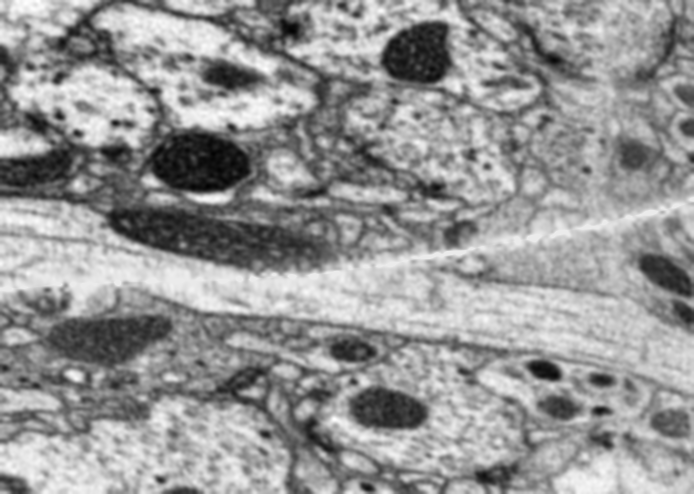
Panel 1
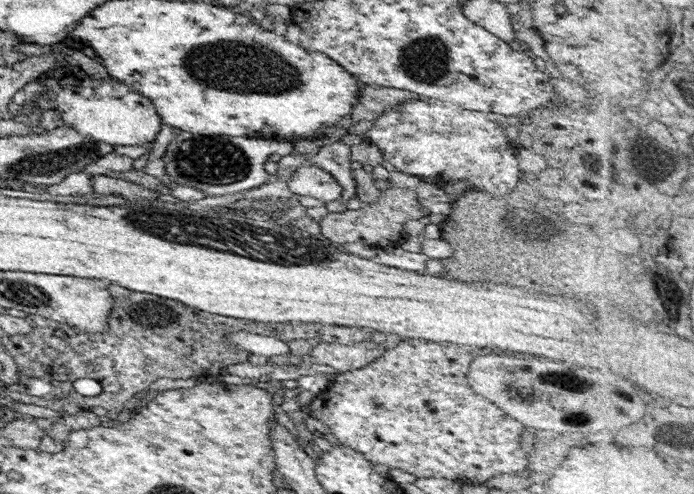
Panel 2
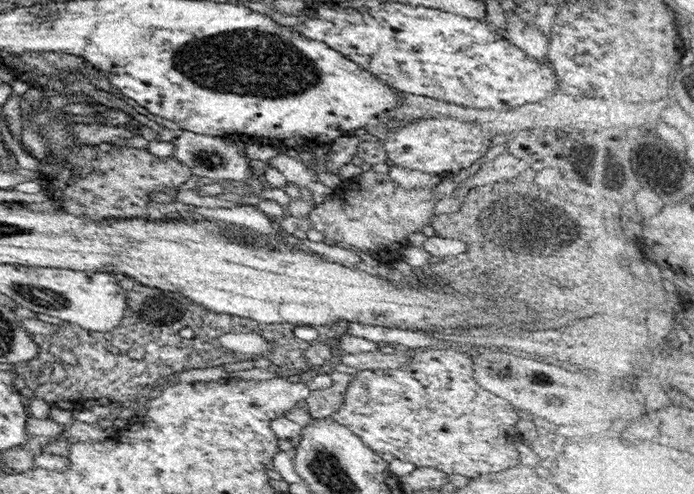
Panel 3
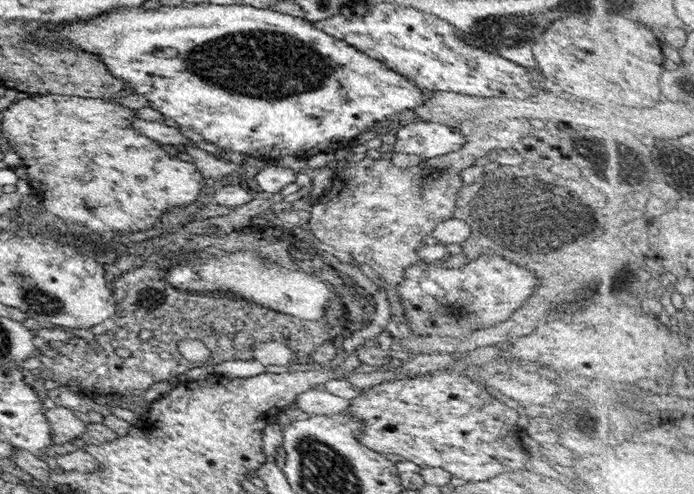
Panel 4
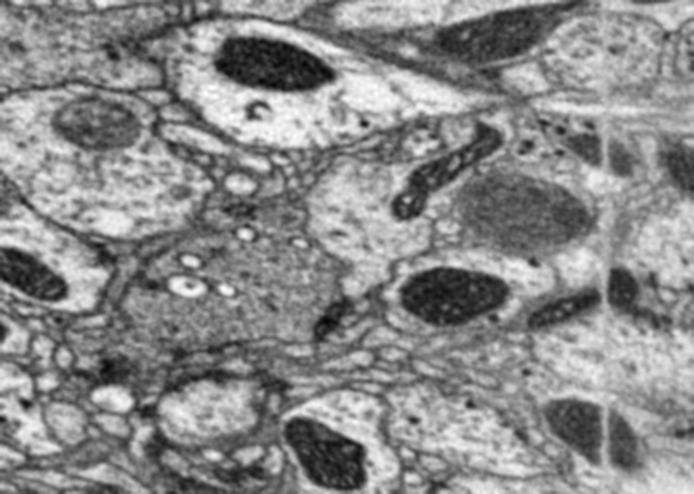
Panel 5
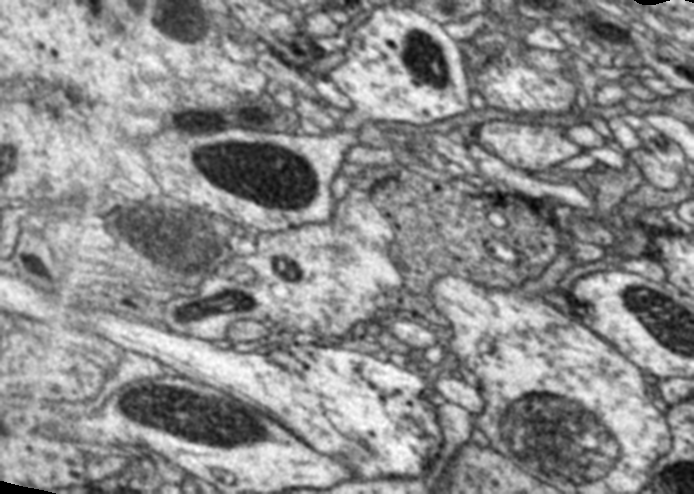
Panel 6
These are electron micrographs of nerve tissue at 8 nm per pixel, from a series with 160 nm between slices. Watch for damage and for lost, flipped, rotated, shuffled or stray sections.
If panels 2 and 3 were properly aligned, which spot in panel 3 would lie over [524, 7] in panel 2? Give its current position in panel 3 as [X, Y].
[534, 8]

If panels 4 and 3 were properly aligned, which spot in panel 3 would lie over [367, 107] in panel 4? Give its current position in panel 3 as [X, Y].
[369, 112]

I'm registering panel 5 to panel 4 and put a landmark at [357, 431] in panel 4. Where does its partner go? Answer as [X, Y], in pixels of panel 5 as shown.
[357, 425]

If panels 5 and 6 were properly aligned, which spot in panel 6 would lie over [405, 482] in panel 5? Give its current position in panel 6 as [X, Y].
[357, 5]

